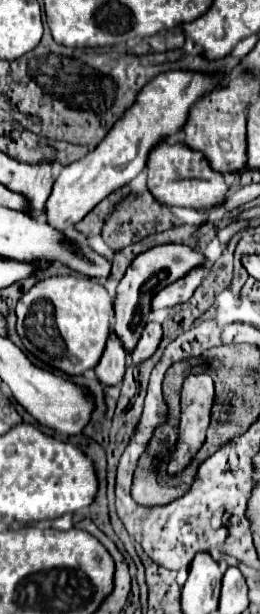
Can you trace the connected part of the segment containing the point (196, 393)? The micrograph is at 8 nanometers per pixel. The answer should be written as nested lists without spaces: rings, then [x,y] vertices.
[[[207,373],[189,374],[182,387],[182,417],[180,433],[168,471],[176,473],[186,467],[204,443],[210,425],[210,409],[214,399],[214,383]]]

